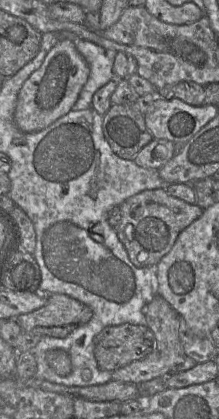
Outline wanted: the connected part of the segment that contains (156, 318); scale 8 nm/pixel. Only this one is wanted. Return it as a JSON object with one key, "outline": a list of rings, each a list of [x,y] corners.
{"outline":[[[156,294],[145,308],[145,318],[147,327],[156,339],[155,349],[147,357],[112,372],[112,380],[139,385],[158,377],[167,377],[185,361],[186,354],[179,338],[180,315],[176,310],[162,296]]]}

